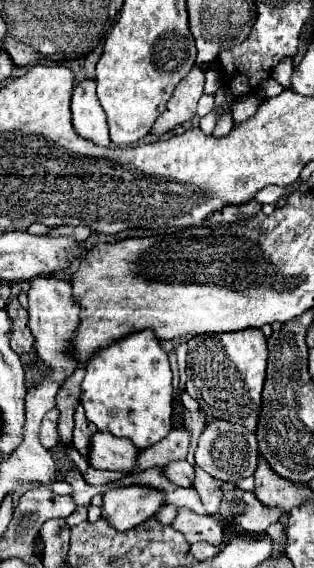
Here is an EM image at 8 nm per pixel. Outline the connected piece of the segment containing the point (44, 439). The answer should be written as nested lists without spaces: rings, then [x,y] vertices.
[[[52,409],[44,415],[44,421],[42,421],[42,427],[40,427],[40,443],[46,447],[46,449],[52,449],[58,441],[58,431],[56,431],[56,423],[58,423],[58,411]]]

